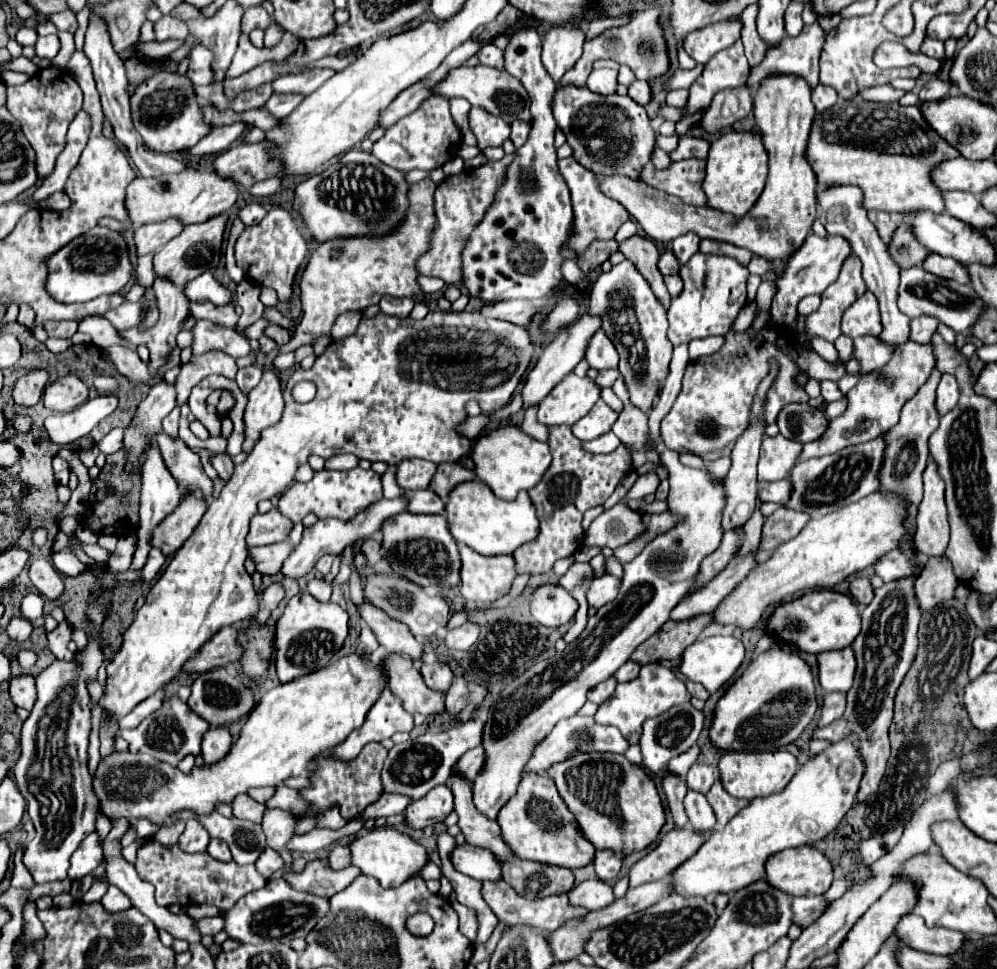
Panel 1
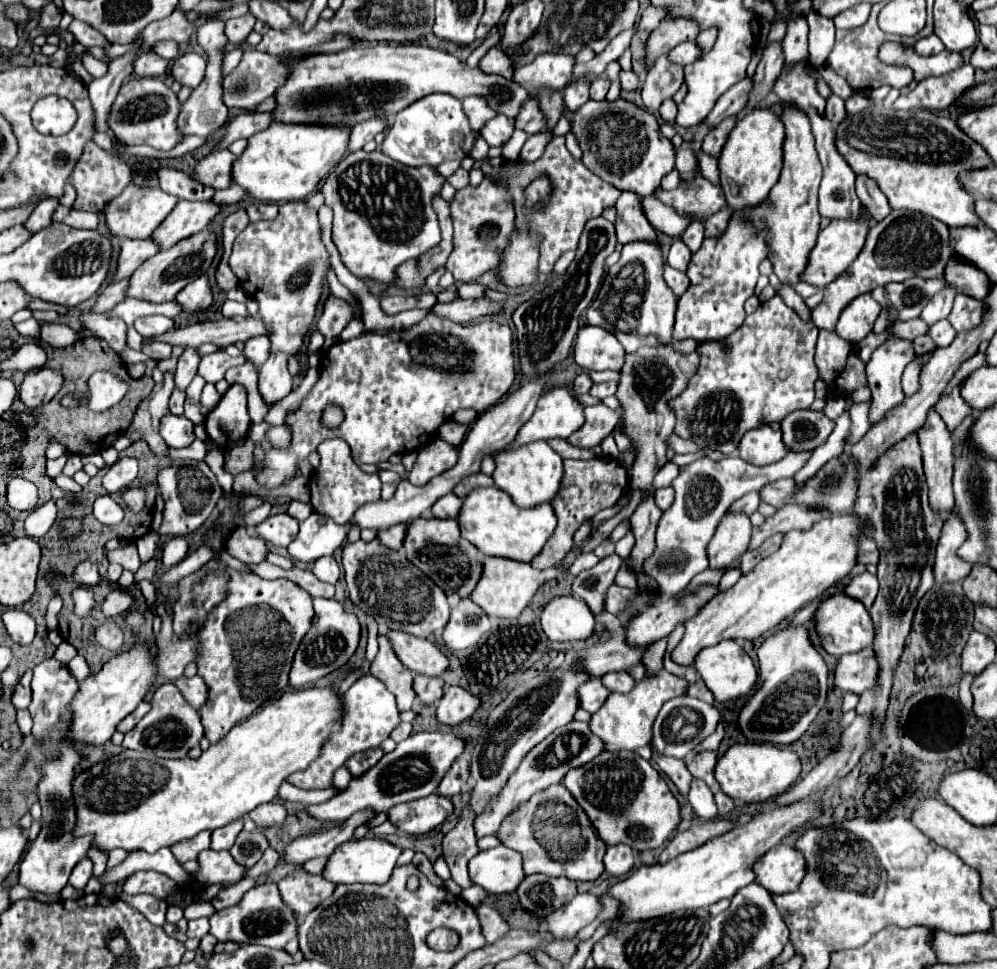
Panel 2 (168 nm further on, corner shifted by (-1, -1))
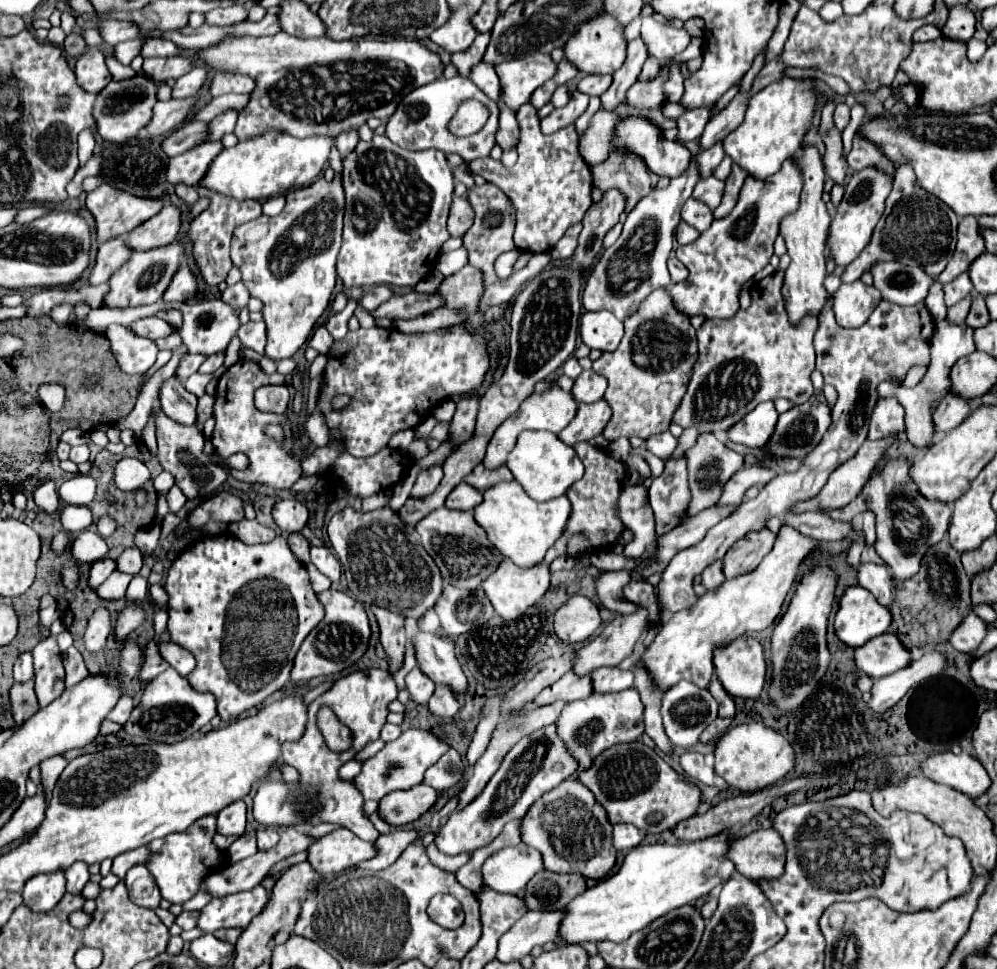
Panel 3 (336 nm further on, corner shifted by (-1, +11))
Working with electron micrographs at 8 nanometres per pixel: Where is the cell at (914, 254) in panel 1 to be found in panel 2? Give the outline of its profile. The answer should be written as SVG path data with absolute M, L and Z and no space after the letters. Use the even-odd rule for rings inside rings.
M892 209L888 217L874 223L868 231L868 239L858 259L844 271L836 281L824 287L822 303L810 311L810 317L816 327L834 329L842 309L858 295L870 293L876 287L882 287L890 281L904 281L908 277L942 277L944 267L952 257L948 245L948 225L942 221L914 213L908 209Z

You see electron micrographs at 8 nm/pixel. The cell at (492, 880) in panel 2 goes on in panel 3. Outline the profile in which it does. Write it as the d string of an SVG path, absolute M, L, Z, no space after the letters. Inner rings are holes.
M524 843L500 849L488 857L482 865L484 885L498 893L518 895L524 891L524 885L532 879L534 873L542 871L540 853Z

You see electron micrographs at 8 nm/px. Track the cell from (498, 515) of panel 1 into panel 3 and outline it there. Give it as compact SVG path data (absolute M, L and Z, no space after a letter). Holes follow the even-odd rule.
M518 481L492 485L490 489L482 491L482 495L484 501L474 509L476 523L488 533L492 545L496 545L496 549L500 549L504 557L512 559L520 567L532 567L540 563L546 551L562 535L564 525L570 517L568 497L556 497L552 501L536 503L526 495Z

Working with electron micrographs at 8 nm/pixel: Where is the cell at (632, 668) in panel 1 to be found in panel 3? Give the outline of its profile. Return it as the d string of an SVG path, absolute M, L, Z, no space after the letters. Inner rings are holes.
M604 667L604 669L596 669L596 673L592 673L594 693L622 691L622 689L632 687L632 681L634 681L632 671L622 671L620 667Z

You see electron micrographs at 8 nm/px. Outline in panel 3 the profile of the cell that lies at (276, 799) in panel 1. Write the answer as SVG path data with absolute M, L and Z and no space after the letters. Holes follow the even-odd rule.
M408 729L398 739L386 743L386 747L362 763L362 771L358 777L354 777L356 789L362 793L364 799L380 801L384 795L398 791L398 789L412 789L424 781L424 773L428 767L432 767L446 751L450 749L448 743L444 743L440 737L436 737L430 731L422 729Z

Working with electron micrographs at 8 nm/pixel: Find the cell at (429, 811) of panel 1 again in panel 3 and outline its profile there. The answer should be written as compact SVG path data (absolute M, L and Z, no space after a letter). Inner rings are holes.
M416 785L408 791L388 793L388 797L380 801L378 813L390 825L402 827L420 819L428 809L432 809L436 799L438 799L436 789L428 785Z

